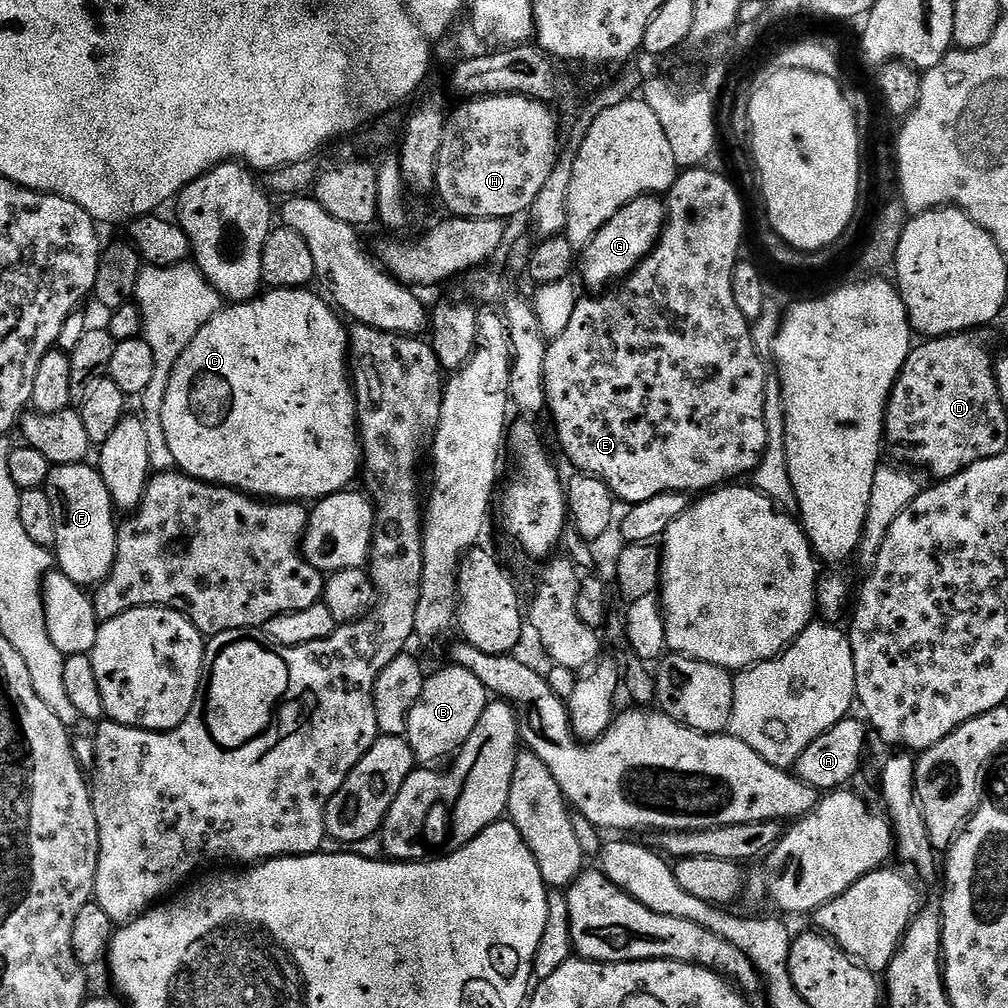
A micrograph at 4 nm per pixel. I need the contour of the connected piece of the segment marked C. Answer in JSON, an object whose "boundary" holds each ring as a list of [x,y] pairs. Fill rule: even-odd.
{"boundary":[[[273,288],[257,294],[252,300],[221,307],[220,312],[214,314],[198,334],[194,334],[194,342],[182,350],[172,368],[170,386],[166,386],[166,402],[162,402],[162,430],[166,430],[166,446],[170,446],[174,453],[179,471],[207,484],[236,488],[268,502],[315,502],[321,496],[345,491],[355,476],[357,479],[362,468],[362,456],[358,451],[358,405],[350,379],[349,331],[337,309],[319,291],[312,291],[308,288]]]}

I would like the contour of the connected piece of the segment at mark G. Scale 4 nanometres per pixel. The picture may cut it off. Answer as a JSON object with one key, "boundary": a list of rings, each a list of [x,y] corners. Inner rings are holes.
{"boundary":[[[659,195],[639,196],[634,202],[622,206],[592,241],[582,250],[578,260],[578,276],[584,279],[588,290],[604,290],[613,282],[633,272],[643,260],[650,255],[660,238],[666,219],[666,204]],[[612,280],[612,281],[611,281]]]}

